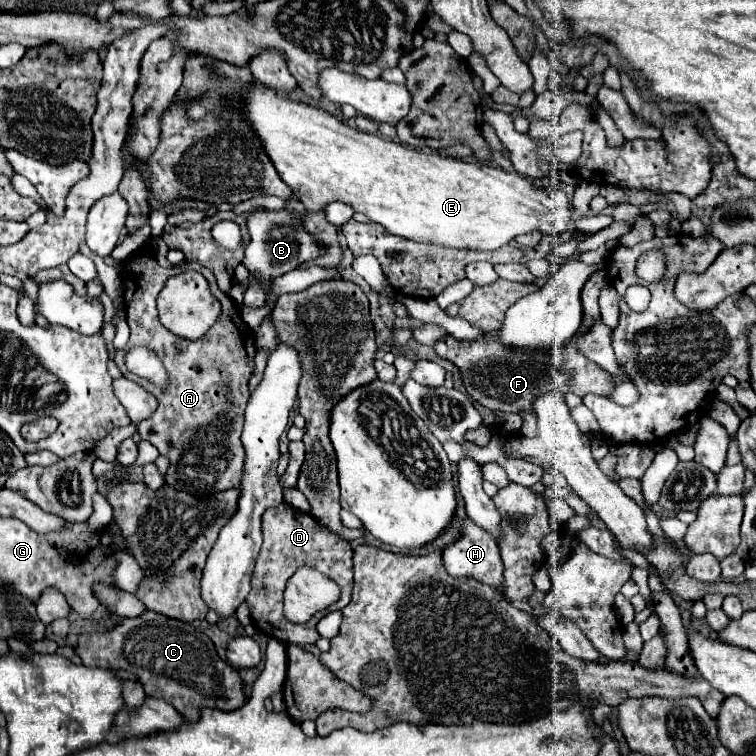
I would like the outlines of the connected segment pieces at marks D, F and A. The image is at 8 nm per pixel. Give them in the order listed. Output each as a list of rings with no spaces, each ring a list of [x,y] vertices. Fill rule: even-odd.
[[[281,503],[277,509],[269,509],[263,515],[263,545],[259,551],[259,557],[255,561],[253,579],[251,579],[251,593],[247,597],[247,603],[253,613],[253,623],[259,625],[263,633],[269,637],[275,637],[283,643],[295,643],[295,645],[307,645],[315,643],[319,639],[319,633],[315,629],[317,621],[323,619],[329,611],[339,611],[351,601],[351,589],[353,589],[353,561],[351,561],[353,549],[349,541],[337,537],[329,529],[321,527],[309,513],[303,513],[287,503]],[[299,567],[313,567],[333,581],[341,585],[341,599],[337,605],[331,605],[329,609],[317,613],[307,623],[289,623],[283,615],[283,591],[287,579],[299,569]]]
[[[595,273],[585,283],[585,287],[581,291],[583,323],[565,345],[545,349],[541,353],[533,353],[533,351],[503,345],[493,335],[485,335],[483,339],[475,339],[475,341],[459,341],[459,339],[445,335],[443,339],[439,339],[433,345],[433,349],[439,357],[443,357],[459,367],[463,387],[469,393],[469,397],[475,403],[479,403],[487,409],[493,409],[493,411],[503,411],[503,413],[529,411],[529,413],[533,413],[533,401],[549,391],[559,391],[563,395],[573,391],[579,397],[585,397],[589,393],[609,397],[617,385],[613,381],[613,377],[607,371],[603,371],[597,363],[589,361],[587,357],[583,357],[577,351],[577,339],[581,335],[585,335],[591,329],[591,325],[599,319],[599,291],[605,285],[605,277],[607,277],[605,273]]]
[[[139,251],[121,263],[119,279],[125,285],[123,301],[131,337],[125,349],[115,351],[113,361],[119,367],[121,375],[143,386],[157,399],[155,413],[139,423],[139,435],[141,439],[155,445],[157,451],[171,461],[169,471],[165,475],[167,485],[173,485],[181,491],[189,491],[193,495],[209,495],[237,487],[241,483],[245,465],[245,449],[241,443],[243,411],[249,399],[249,379],[253,375],[253,359],[257,353],[251,339],[251,331],[247,329],[245,341],[241,331],[237,329],[245,327],[241,323],[241,313],[237,305],[229,299],[227,293],[219,291],[213,272],[193,261],[176,266],[175,269],[165,269],[147,251]],[[190,269],[205,276],[212,294],[221,303],[221,315],[217,323],[209,329],[205,337],[197,341],[187,341],[169,333],[157,319],[155,307],[157,295],[166,280]],[[137,345],[153,349],[163,361],[169,373],[169,385],[165,391],[159,391],[150,381],[125,369],[123,357],[129,349]],[[221,385],[225,385],[225,393],[221,393]]]

